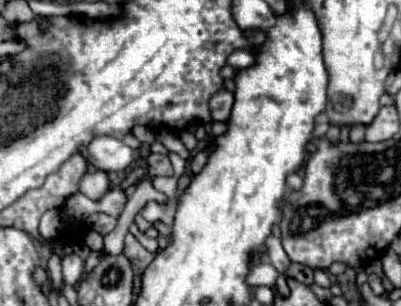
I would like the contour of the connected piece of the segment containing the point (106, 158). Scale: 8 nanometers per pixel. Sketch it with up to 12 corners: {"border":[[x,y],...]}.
{"border":[[98,136],[86,160],[104,172],[124,172],[134,150],[112,136]]}

